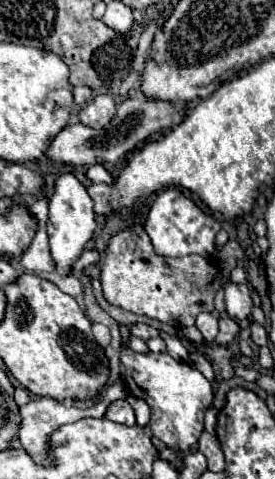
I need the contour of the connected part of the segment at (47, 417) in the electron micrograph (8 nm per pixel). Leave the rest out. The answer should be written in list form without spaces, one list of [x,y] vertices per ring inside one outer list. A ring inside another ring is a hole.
[[[51,397],[31,399],[27,405],[19,407],[21,425],[19,425],[19,441],[21,445],[35,457],[37,463],[47,463],[47,441],[55,429],[65,423],[79,421],[83,417],[91,417],[99,413],[99,405],[89,409],[77,409],[73,405],[63,405]]]

